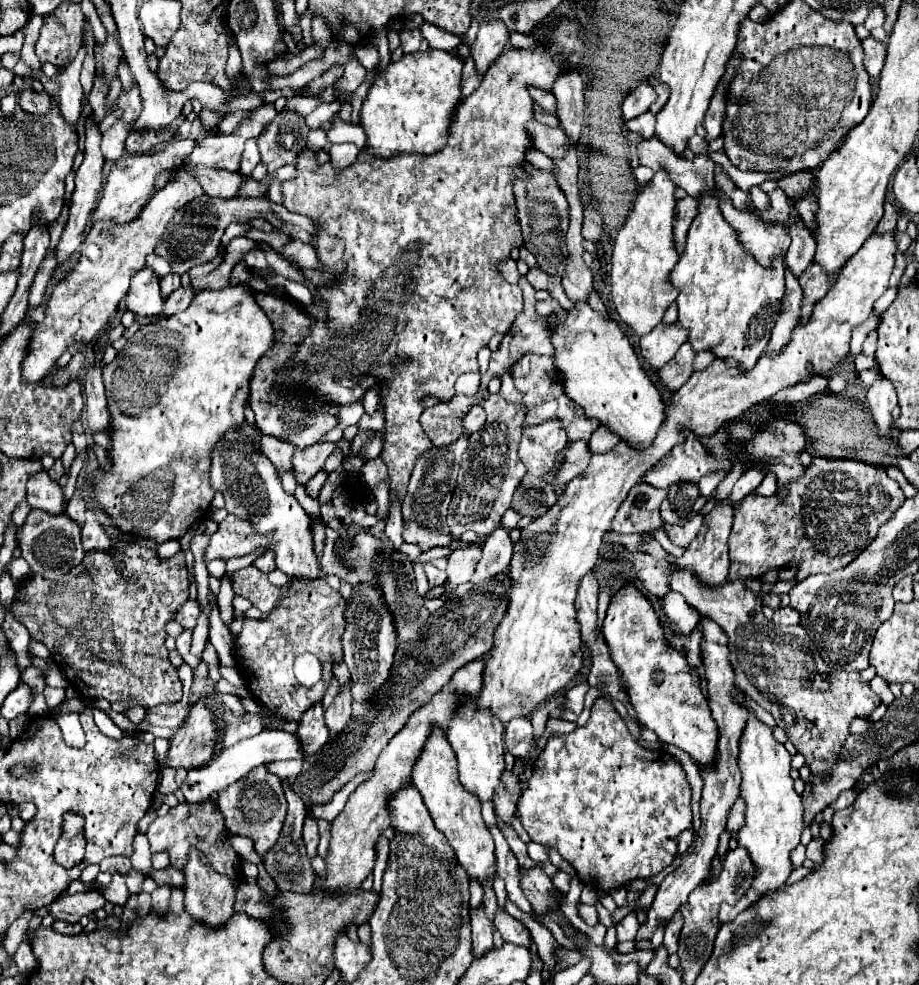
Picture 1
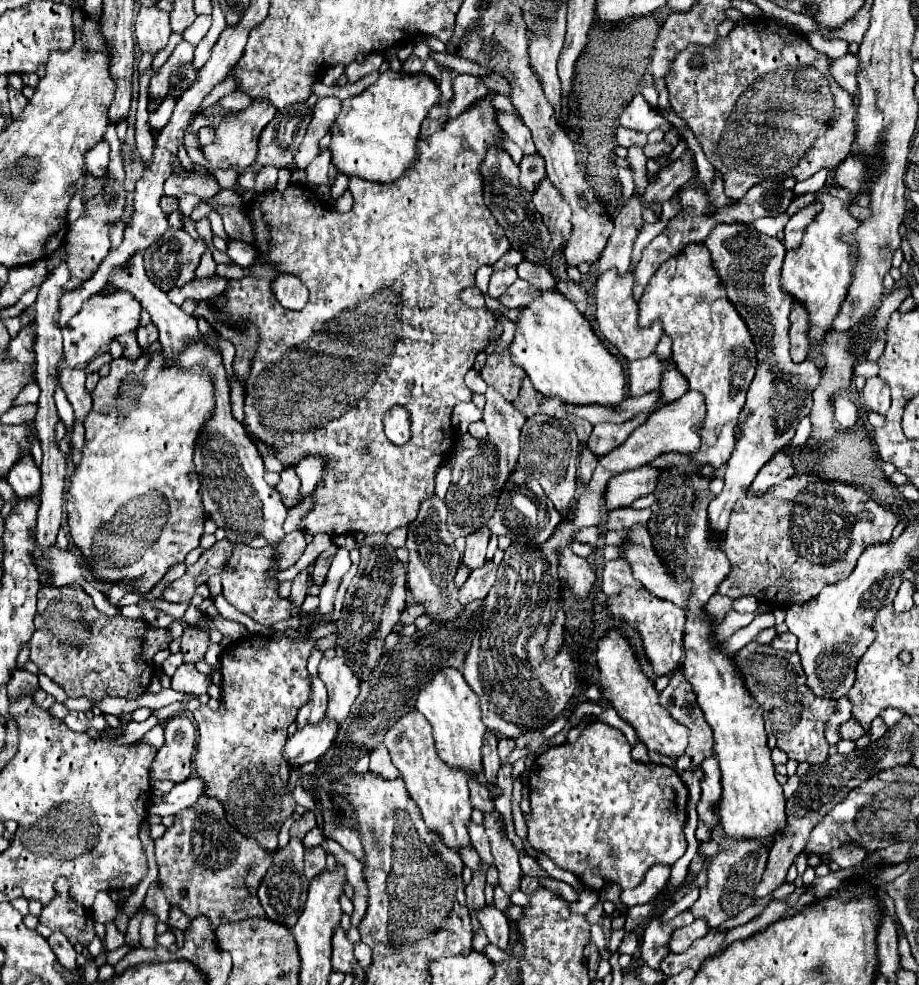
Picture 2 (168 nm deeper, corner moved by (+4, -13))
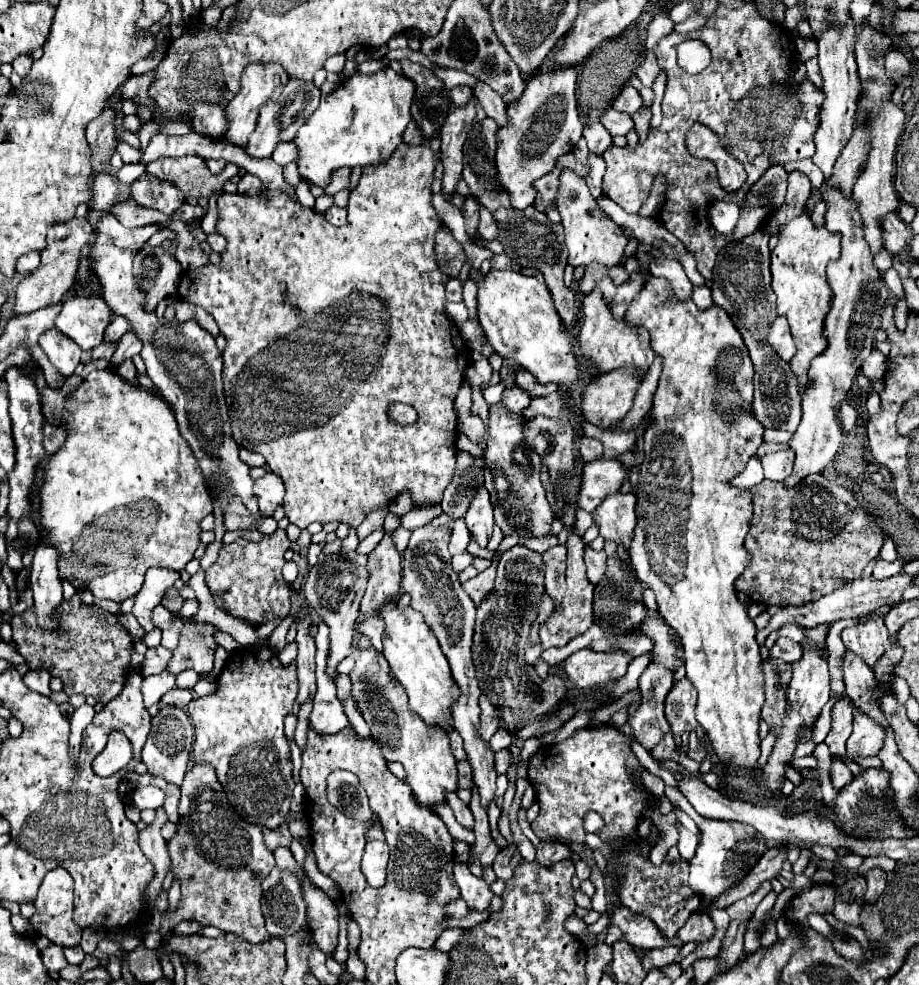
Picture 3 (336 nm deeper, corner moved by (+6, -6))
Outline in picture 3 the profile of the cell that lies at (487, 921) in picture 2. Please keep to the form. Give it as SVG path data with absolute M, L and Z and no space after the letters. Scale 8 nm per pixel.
M455 863L453 873L455 873L455 883L461 889L461 897L467 901L469 909L487 911L487 907L493 899L493 891L489 889L489 885L483 879L475 877L465 863Z

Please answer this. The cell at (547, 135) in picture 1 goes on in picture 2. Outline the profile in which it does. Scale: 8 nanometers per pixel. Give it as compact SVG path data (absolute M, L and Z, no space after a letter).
M497 110L497 122L501 124L503 132L523 150L523 154L533 154L535 144L531 138L531 132L527 130L527 126L521 122L521 118L515 112L505 112L505 110Z

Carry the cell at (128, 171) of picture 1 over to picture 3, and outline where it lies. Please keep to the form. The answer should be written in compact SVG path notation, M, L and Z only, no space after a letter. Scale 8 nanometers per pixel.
M71 219L69 223L55 223L47 231L47 247L41 251L41 265L25 277L15 293L15 315L21 313L31 313L35 309L53 305L61 301L61 297L73 287L77 269L79 269L79 259L81 259L81 249L85 245L95 243L95 229L87 219Z

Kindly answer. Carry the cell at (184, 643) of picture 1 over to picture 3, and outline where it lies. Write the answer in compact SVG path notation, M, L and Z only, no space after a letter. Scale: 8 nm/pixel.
M153 647L153 649L147 649L147 655L145 655L145 661L141 663L141 673L147 677L147 675L153 675L153 673L161 673L167 669L167 663L171 661L173 657L173 651L165 649L165 647Z

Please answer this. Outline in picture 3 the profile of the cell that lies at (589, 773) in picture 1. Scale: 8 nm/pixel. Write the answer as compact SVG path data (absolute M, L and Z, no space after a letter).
M601 725L601 727L583 727L577 729L569 739L557 743L557 745L543 745L527 763L529 767L529 783L535 789L537 795L537 803L541 805L539 817L531 823L535 835L541 841L547 843L585 843L585 827L583 827L583 817L589 811L597 811L607 827L601 831L601 837L605 837L603 833L607 833L607 837L611 837L611 833L621 833L621 837L631 837L637 831L639 819L643 817L643 807L647 807L647 791L643 789L643 779L641 773L645 771L639 763L639 759L635 757L635 753L631 751L631 741L627 735L623 735L617 727L613 725Z

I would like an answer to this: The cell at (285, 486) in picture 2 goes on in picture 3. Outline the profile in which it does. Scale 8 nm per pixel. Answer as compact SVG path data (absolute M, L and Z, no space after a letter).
M267 473L265 477L257 479L257 497L259 497L259 507L263 515L271 515L275 507L283 501L285 497L285 485L283 479L275 473Z

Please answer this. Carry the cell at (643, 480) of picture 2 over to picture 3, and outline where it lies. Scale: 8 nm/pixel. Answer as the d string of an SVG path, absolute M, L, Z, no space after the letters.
M599 459L597 463L585 463L577 505L589 513L595 511L607 495L621 491L621 485L629 475L629 467L625 467L619 459Z

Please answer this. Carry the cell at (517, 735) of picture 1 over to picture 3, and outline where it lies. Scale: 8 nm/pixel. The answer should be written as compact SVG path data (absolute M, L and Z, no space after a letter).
M499 729L499 731L491 737L489 745L491 745L491 749L493 749L493 751L501 751L501 749L507 749L507 747L511 745L511 741L513 741L511 733L509 733L507 729Z

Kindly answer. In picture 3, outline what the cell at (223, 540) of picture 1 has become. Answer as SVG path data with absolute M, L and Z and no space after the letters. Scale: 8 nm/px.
M149 569L145 575L145 583L141 587L141 591L137 593L137 601L133 607L133 615L137 617L139 625L144 629L145 633L153 631L155 626L151 623L151 609L155 605L161 603L161 597L165 595L165 591L169 587L175 585L175 581L179 579L179 575L175 575L173 569Z

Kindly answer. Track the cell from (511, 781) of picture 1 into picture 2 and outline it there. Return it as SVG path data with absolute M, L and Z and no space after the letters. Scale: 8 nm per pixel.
M487 730L485 732L485 738L483 738L483 752L481 752L481 762L483 762L483 770L485 770L485 776L489 780L489 784L495 784L497 782L497 770L501 766L499 762L499 756L497 756L497 734Z

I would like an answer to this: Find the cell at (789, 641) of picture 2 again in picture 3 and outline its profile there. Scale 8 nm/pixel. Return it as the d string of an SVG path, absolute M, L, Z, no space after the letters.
M779 637L775 641L775 645L769 649L769 655L779 657L785 663L793 663L793 661L801 659L801 645L791 641L791 639L787 639L787 637Z

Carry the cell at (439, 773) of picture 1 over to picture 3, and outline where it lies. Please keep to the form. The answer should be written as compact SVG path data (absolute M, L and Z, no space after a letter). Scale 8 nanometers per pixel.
M377 649L363 651L349 677L353 681L353 697L359 703L357 707L363 713L375 743L385 759L403 765L417 805L433 811L437 803L445 803L447 793L457 793L457 761L449 749L449 737L441 735L441 731L433 731L429 725L421 723L417 713L409 711L405 691L391 677L383 653Z

